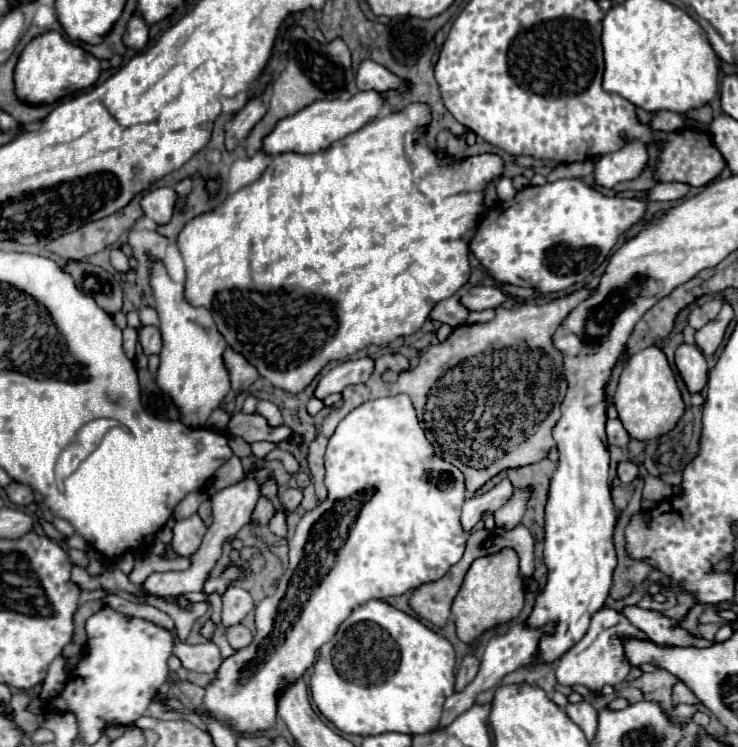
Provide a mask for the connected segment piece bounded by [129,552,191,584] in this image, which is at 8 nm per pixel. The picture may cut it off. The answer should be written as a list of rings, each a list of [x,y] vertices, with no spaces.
[[[151,552],[135,554],[135,566],[129,574],[129,580],[135,584],[143,584],[143,580],[153,572],[167,572],[167,570],[187,570],[189,558],[161,558]]]

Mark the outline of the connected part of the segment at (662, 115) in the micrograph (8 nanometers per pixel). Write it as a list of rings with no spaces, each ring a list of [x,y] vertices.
[[[661,110],[653,116],[649,128],[657,132],[679,132],[683,128],[683,116],[669,110]]]

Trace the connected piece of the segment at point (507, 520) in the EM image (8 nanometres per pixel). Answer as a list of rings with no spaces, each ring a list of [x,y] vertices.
[[[525,486],[525,488],[517,488],[511,496],[511,500],[507,504],[503,504],[497,512],[495,512],[495,522],[499,528],[505,528],[505,530],[511,530],[515,528],[525,510],[527,510],[527,504],[531,500],[531,494],[533,494],[533,488],[531,486]]]

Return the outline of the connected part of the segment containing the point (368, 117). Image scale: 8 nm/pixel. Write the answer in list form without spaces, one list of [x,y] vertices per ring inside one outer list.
[[[357,92],[355,96],[347,100],[317,100],[303,108],[301,112],[283,118],[277,122],[275,130],[263,140],[263,150],[267,154],[277,154],[277,152],[301,152],[301,154],[311,154],[311,152],[321,152],[329,148],[329,144],[357,132],[363,128],[367,122],[371,122],[381,106],[383,106],[383,96],[379,92]]]

